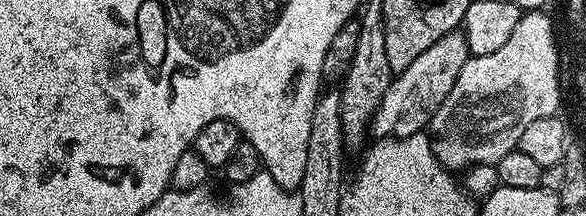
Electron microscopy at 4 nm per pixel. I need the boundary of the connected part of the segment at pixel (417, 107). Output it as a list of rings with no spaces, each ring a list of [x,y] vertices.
[[[460,30],[439,37],[439,41],[435,41],[431,49],[419,53],[419,57],[415,57],[415,61],[411,61],[407,69],[396,72],[387,93],[383,93],[379,109],[373,114],[372,134],[374,131],[374,136],[377,137],[402,139],[425,131],[447,93],[451,93],[455,77],[459,77],[463,65],[469,58],[469,46]]]

